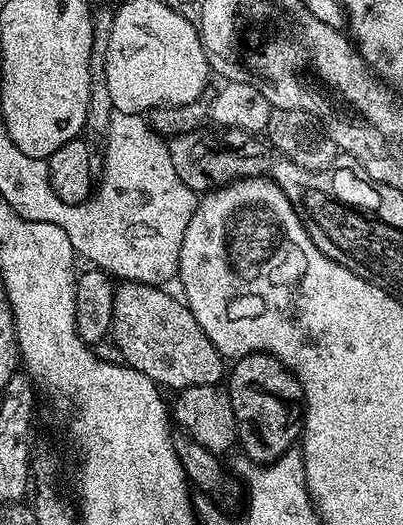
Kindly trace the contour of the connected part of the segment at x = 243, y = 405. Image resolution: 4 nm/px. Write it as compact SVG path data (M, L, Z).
M262 351L233 360L231 367L228 390L238 426L237 446L242 446L251 464L275 463L299 442L302 433L304 400L300 381L280 360Z

